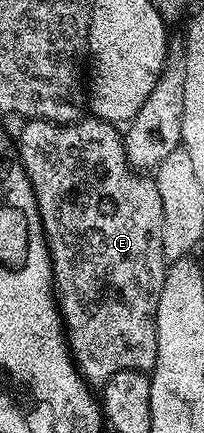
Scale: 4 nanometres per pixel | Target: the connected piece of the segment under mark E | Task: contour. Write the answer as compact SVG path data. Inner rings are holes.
M32 118L18 136L18 155L20 164L28 172L28 177L34 190L34 198L38 206L40 221L44 227L44 237L48 243L48 257L52 260L52 283L54 295L58 301L60 318L64 321L64 331L68 338L68 346L72 350L72 358L85 381L92 386L102 386L114 374L122 370L151 373L156 365L158 342L156 341L156 311L158 298L162 294L166 259L162 248L162 199L158 186L151 175L141 174L129 164L124 153L122 132L117 125L109 124L107 120L81 118L70 124L55 124L49 120Z

